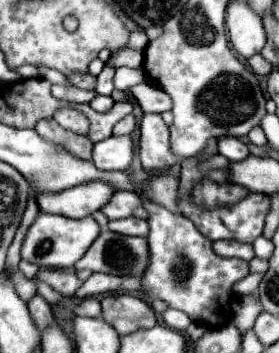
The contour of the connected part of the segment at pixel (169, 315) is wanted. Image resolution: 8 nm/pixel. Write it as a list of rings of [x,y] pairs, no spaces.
[[[168,309],[168,311],[162,313],[162,317],[164,317],[166,325],[172,327],[172,329],[176,329],[176,331],[184,331],[192,323],[192,319],[186,313],[178,311],[178,309]]]

